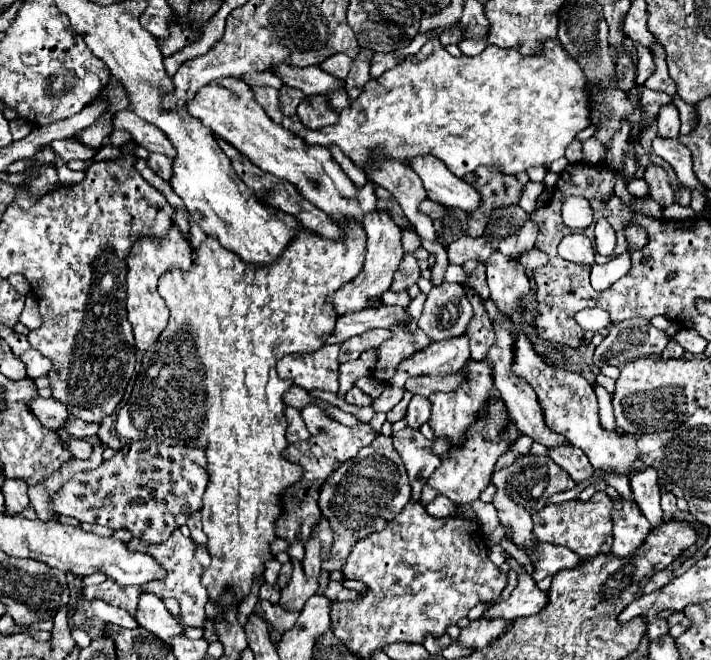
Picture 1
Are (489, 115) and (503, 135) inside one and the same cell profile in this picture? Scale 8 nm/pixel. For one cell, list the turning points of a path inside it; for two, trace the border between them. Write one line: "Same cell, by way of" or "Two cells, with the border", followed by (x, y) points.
Same cell, by way of (494, 126)

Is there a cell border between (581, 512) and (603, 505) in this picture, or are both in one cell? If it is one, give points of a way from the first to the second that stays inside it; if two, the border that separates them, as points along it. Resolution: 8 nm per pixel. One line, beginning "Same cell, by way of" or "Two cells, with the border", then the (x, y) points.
Same cell, by way of (599, 506)

